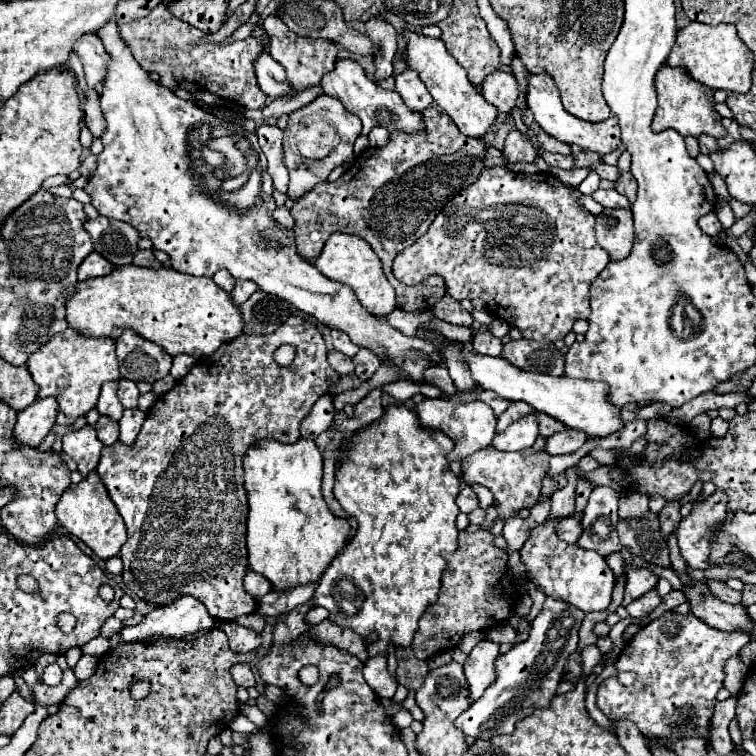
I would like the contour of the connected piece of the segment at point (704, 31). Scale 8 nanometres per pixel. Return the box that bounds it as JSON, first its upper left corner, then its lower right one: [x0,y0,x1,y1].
[666,22,754,94]

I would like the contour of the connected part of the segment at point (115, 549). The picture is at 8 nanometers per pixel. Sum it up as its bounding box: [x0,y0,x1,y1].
[56,472,126,560]

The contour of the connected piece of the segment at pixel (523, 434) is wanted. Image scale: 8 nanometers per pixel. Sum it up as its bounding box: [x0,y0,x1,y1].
[492,414,538,450]

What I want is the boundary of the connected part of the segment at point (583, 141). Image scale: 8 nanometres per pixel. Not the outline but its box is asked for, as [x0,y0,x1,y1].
[528,74,620,156]

